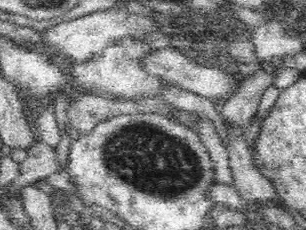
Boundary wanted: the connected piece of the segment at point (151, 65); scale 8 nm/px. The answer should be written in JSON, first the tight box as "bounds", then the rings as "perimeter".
{"bounds":[144,47,239,103],"perimeter":[[[166,47],[152,53],[152,55],[148,55],[144,59],[144,66],[146,66],[148,72],[168,80],[168,83],[171,85],[178,86],[186,91],[191,91],[214,103],[216,101],[221,101],[221,103],[225,102],[234,95],[239,87],[239,83],[232,73],[222,68],[196,65],[189,57],[184,56],[178,48]]]}

